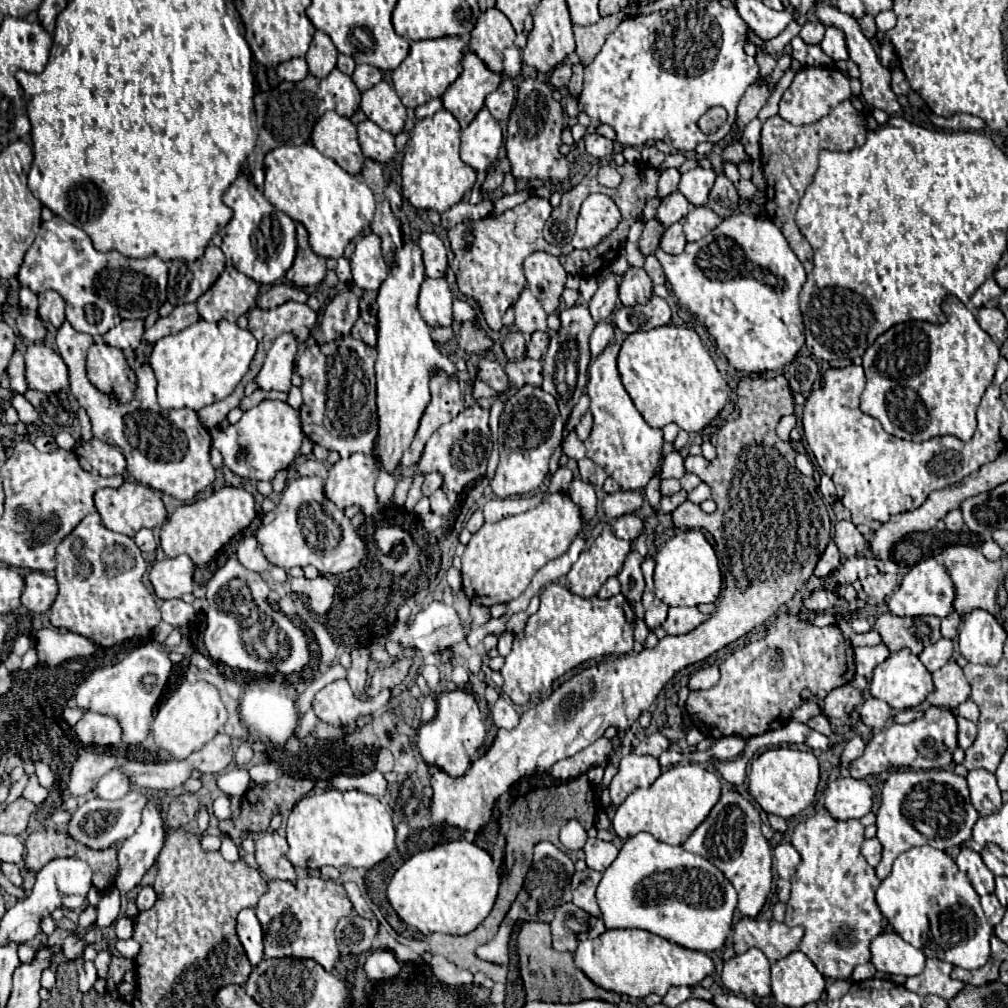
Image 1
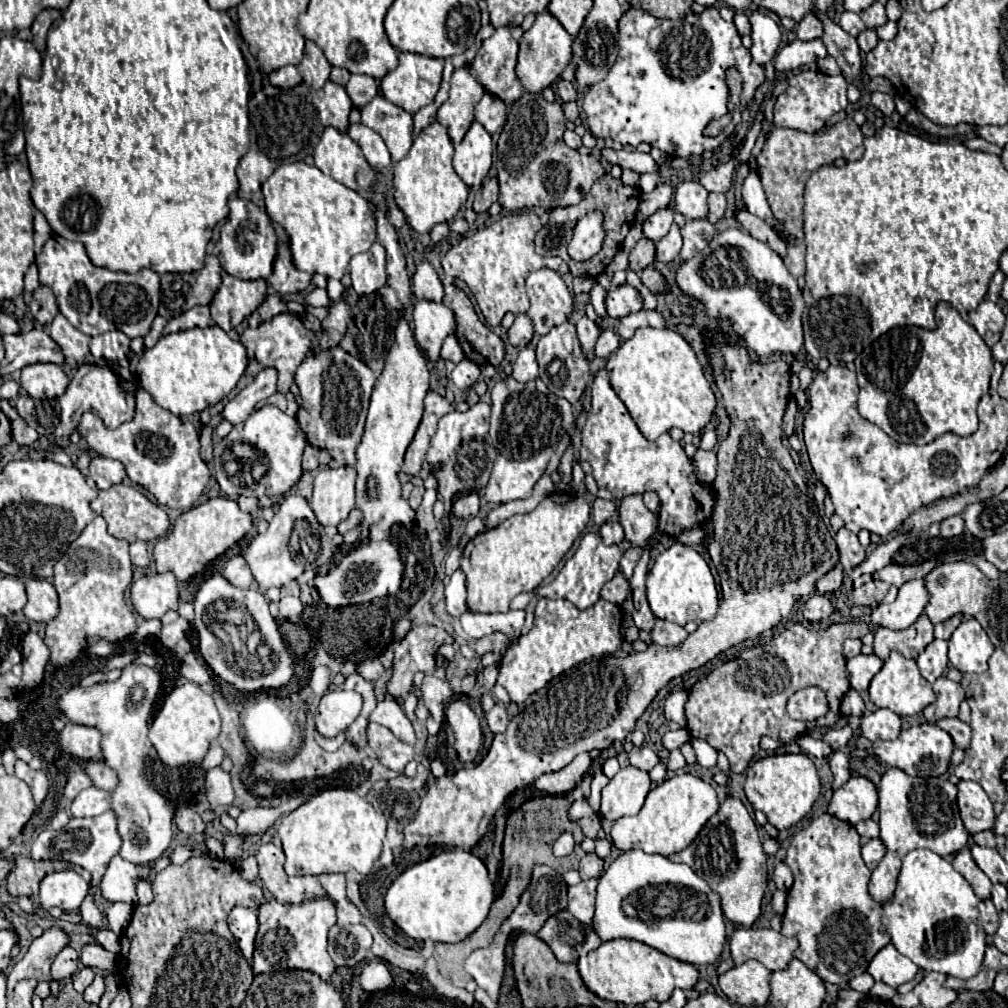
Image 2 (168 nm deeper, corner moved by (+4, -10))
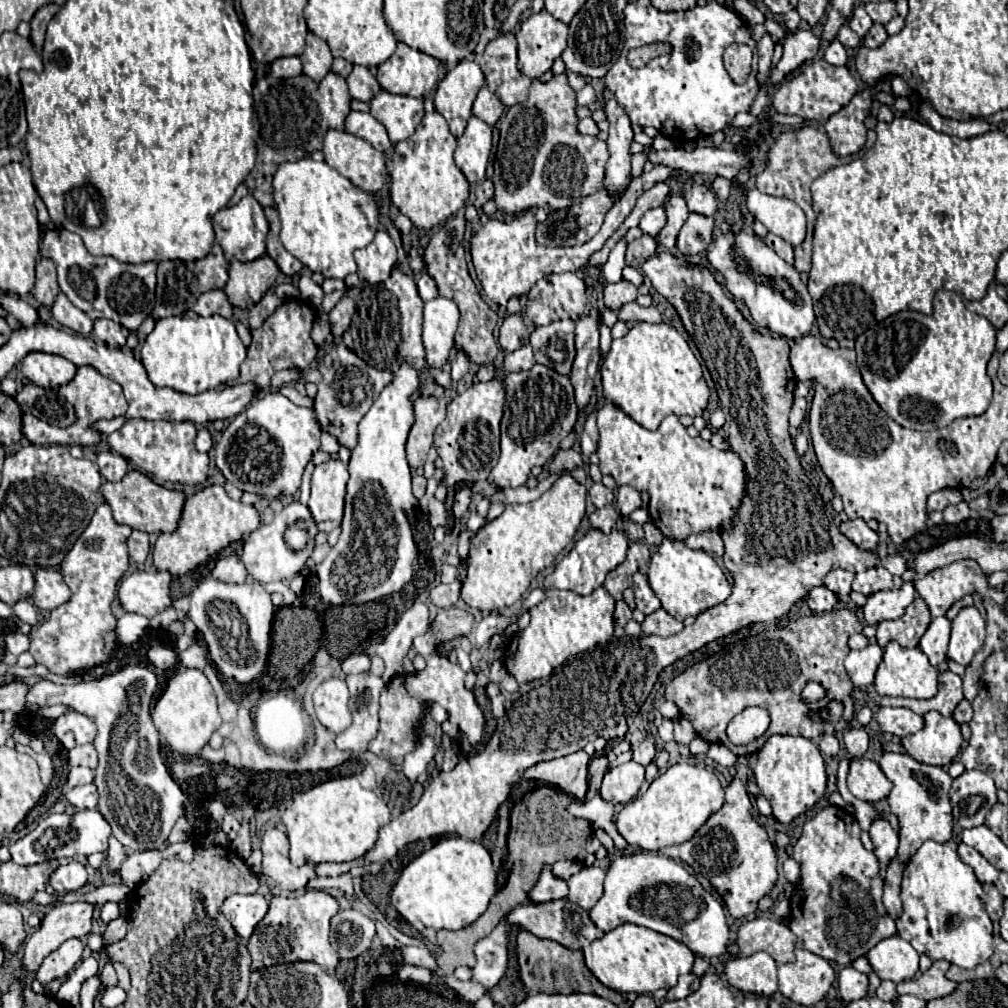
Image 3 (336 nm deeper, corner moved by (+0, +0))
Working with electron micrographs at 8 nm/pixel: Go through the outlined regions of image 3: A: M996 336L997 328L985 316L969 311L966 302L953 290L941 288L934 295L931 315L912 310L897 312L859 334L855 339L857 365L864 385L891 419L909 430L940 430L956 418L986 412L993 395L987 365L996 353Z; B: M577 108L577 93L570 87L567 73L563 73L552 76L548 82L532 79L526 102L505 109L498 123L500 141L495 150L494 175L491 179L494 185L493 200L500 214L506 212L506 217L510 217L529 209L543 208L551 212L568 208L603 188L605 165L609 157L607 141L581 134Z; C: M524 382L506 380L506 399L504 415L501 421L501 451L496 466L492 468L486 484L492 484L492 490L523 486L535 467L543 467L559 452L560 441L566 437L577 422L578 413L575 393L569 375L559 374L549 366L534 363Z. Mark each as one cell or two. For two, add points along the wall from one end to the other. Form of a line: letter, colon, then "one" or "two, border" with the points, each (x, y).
A: one
B: one
C: one

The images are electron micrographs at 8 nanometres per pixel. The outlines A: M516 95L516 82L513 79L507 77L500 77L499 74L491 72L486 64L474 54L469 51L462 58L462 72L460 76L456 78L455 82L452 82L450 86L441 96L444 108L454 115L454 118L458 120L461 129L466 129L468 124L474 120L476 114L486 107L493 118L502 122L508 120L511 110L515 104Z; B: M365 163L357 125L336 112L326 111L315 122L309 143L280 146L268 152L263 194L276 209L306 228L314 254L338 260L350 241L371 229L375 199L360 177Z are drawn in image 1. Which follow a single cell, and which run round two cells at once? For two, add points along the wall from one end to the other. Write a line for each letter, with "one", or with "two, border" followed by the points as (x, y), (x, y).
A: two, border (503, 77), (499, 84), (485, 98), (485, 106)
B: two, border (310, 141), (319, 151), (333, 159), (346, 171), (359, 176)

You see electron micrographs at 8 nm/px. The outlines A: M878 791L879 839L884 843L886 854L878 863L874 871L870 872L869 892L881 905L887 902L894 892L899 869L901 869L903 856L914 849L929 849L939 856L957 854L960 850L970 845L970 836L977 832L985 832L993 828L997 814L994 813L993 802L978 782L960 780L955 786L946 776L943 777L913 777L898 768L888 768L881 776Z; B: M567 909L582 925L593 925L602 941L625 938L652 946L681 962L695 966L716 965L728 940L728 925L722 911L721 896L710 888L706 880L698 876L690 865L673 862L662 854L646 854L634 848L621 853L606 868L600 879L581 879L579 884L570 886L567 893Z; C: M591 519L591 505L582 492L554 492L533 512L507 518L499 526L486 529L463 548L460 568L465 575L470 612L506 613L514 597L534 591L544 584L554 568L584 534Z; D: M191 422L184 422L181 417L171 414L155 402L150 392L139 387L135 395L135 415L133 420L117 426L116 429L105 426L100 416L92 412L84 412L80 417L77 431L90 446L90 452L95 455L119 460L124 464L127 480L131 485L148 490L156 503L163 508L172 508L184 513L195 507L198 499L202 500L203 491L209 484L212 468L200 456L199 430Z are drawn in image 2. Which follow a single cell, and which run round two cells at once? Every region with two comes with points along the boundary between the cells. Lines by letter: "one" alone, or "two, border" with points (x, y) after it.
A: two, border (957, 786), (957, 807), (963, 826), (969, 836)
B: two, border (598, 879), (594, 896), (593, 924)
C: one
D: one

